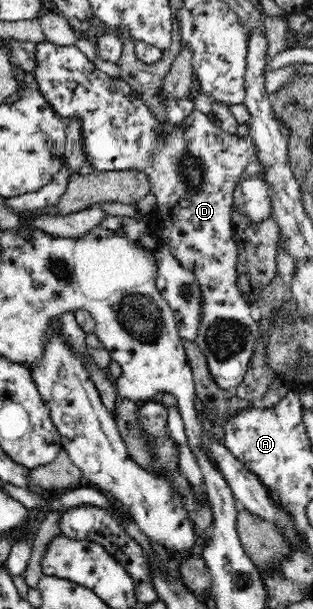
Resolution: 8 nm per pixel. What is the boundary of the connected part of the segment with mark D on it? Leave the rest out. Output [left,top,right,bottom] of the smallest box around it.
[30,41,260,390]

